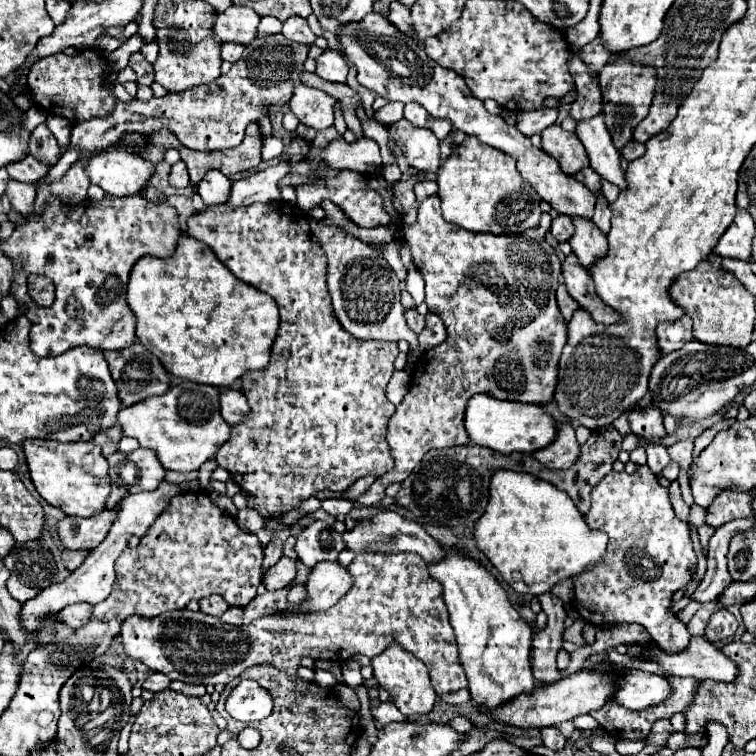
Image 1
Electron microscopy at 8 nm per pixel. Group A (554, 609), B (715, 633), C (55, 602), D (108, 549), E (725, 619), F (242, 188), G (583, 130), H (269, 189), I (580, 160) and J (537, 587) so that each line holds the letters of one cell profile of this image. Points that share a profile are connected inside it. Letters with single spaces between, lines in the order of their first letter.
A
B E
C D
F H
G
I
J

